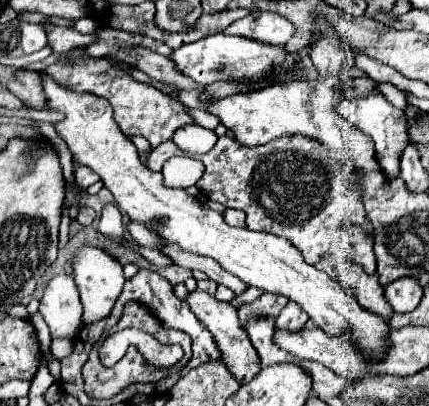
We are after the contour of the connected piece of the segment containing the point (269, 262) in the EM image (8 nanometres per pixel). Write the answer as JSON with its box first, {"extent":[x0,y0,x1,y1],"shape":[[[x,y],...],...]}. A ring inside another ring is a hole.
{"extent":[42,75,390,357],"shape":[[[42,75],[42,81],[50,111],[60,111],[66,115],[64,121],[56,123],[54,127],[68,143],[74,161],[88,165],[100,175],[104,185],[112,191],[114,203],[126,211],[130,219],[146,225],[156,217],[166,217],[168,221],[160,223],[158,227],[160,237],[178,243],[186,251],[212,257],[222,265],[222,269],[250,287],[258,287],[264,293],[284,295],[288,301],[298,303],[302,311],[306,311],[316,323],[316,327],[324,329],[328,335],[338,335],[346,329],[352,329],[352,337],[366,357],[382,357],[382,353],[386,353],[390,331],[388,323],[382,321],[382,317],[362,309],[354,297],[350,297],[350,293],[346,293],[342,285],[332,281],[324,271],[308,265],[302,253],[288,239],[272,233],[230,227],[220,213],[208,209],[198,197],[188,195],[184,189],[166,187],[162,173],[154,173],[140,163],[134,143],[118,129],[118,125],[114,125],[112,109],[106,101],[100,101],[100,97],[92,97],[88,93],[70,93],[46,75]]]}

